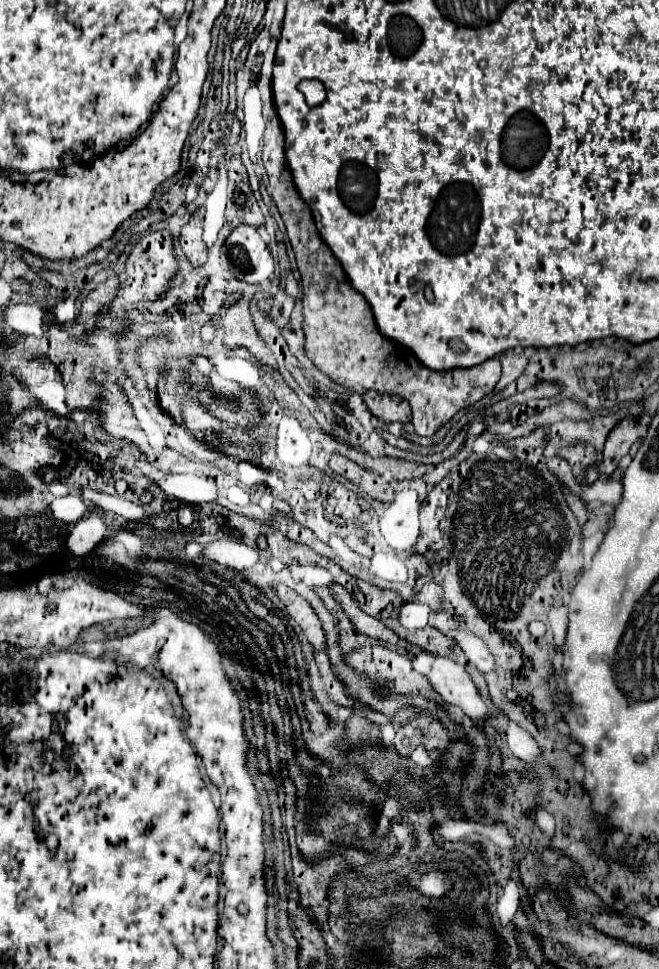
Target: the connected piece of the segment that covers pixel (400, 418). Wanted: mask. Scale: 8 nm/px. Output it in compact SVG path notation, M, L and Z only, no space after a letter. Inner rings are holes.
M369 391L369 393L365 393L365 405L371 411L371 415L381 419L383 423L405 425L411 421L409 403L395 395L381 395L377 391Z

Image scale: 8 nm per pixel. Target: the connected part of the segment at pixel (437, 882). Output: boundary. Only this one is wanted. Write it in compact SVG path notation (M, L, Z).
M429 871L425 875L421 873L411 873L409 883L417 889L421 889L427 897L441 897L451 889L451 875L443 875L441 871Z

